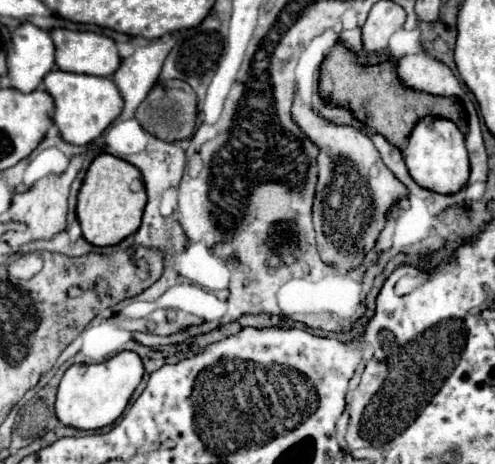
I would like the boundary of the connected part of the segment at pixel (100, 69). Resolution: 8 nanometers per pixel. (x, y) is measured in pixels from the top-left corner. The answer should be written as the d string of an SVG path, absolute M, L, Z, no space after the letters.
M52 29L56 45L56 67L68 73L86 73L112 77L120 67L116 43L100 33Z

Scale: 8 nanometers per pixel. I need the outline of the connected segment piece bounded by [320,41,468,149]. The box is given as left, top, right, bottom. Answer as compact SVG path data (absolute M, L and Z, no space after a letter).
M336 41L332 51L326 55L322 63L320 73L320 93L322 97L328 97L332 103L352 109L356 119L366 123L372 131L384 135L392 145L404 147L412 127L418 123L418 119L426 115L444 117L458 125L462 133L468 131L464 105L456 97L432 97L430 93L420 93L414 89L408 89L402 85L396 63L384 61L382 65L360 65L356 59L356 53L352 53L342 41Z

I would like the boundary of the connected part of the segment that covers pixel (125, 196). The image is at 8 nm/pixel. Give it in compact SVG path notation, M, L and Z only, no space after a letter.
M100 153L88 167L86 177L82 181L82 189L78 193L76 217L80 221L82 235L92 245L98 247L116 245L140 227L144 207L146 207L146 189L144 179L140 177L140 169L110 153Z

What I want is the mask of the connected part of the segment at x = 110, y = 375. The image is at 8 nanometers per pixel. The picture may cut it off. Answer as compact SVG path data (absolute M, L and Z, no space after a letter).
M122 351L104 363L72 365L66 369L56 397L56 415L62 425L76 429L102 429L112 425L126 409L136 385L142 381L144 367L138 353Z

